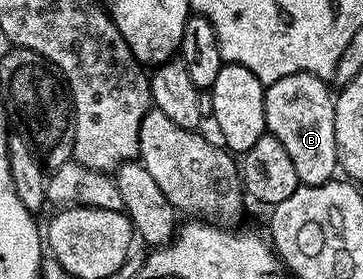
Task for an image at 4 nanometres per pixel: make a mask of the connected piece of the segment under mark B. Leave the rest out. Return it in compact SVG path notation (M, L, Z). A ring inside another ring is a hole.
M294 72L284 74L278 80L267 83L264 92L267 133L273 134L278 140L278 144L282 144L282 148L286 148L286 153L294 164L294 172L298 172L298 180L302 186L320 186L323 182L333 181L338 174L336 133L334 132L336 100L333 91L328 91L328 86L324 82L327 81L321 75Z

